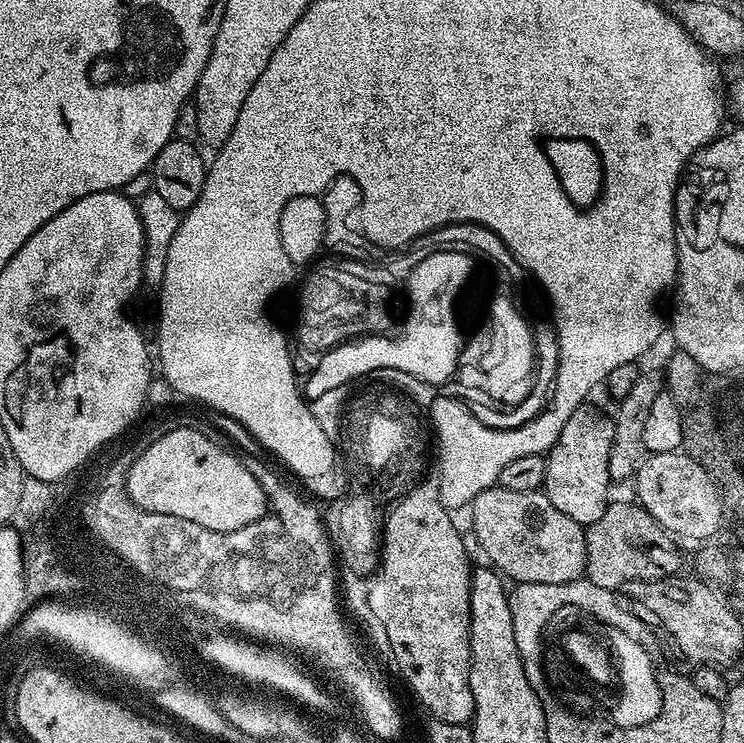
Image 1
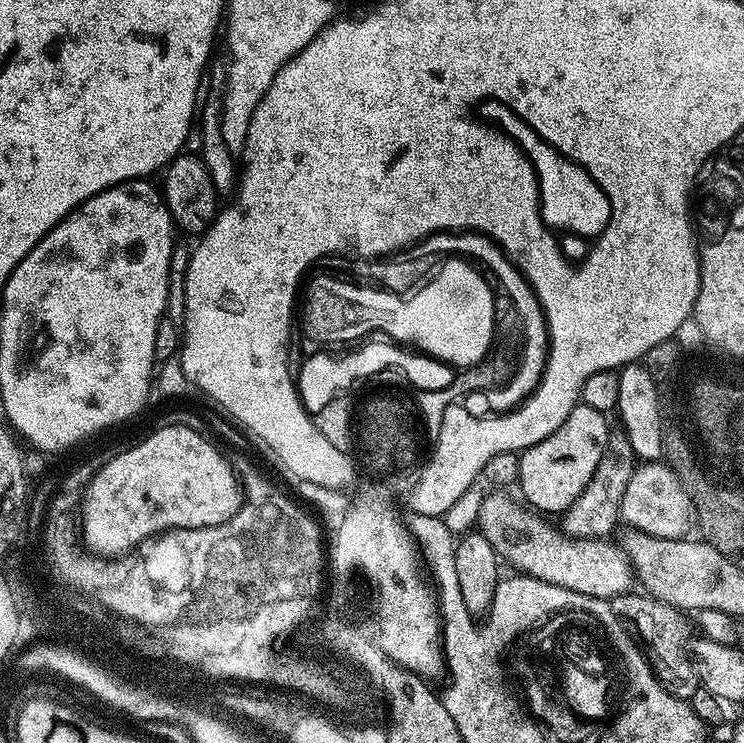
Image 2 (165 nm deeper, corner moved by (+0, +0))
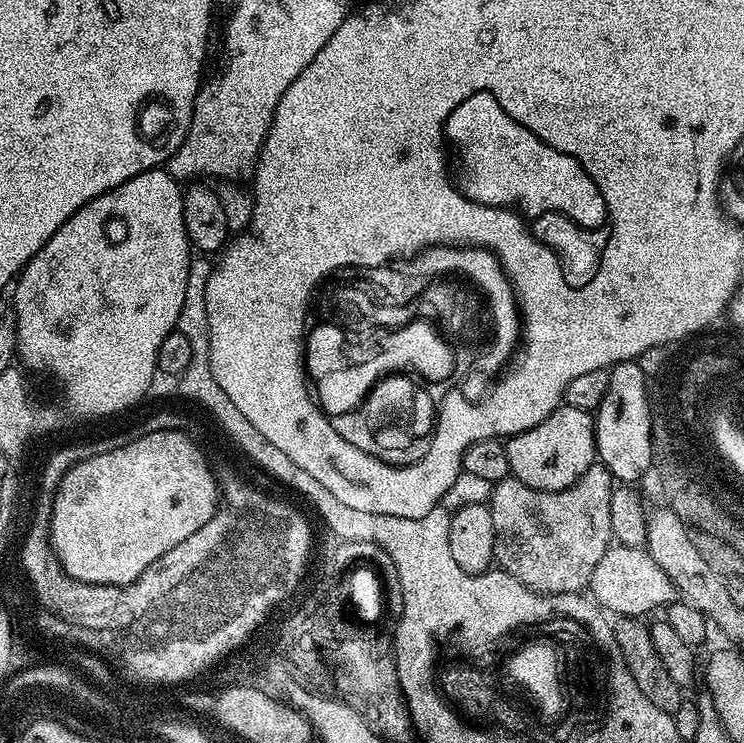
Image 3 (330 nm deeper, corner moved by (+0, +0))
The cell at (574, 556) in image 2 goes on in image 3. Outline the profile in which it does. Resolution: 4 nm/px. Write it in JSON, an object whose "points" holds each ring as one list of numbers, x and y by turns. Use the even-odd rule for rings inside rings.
{"points":[[611,545,596,564,589,580,588,592,606,612,616,616,646,616,656,606,665,607,679,599,679,592,665,571,647,549,637,546]]}

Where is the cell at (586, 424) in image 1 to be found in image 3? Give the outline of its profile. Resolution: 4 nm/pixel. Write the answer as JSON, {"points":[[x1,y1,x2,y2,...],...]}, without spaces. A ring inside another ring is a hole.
{"points":[[561,403,538,426,511,437,506,444,508,471,517,480,535,492,566,490,591,464,597,463,596,422,593,413,574,410,574,406]]}

